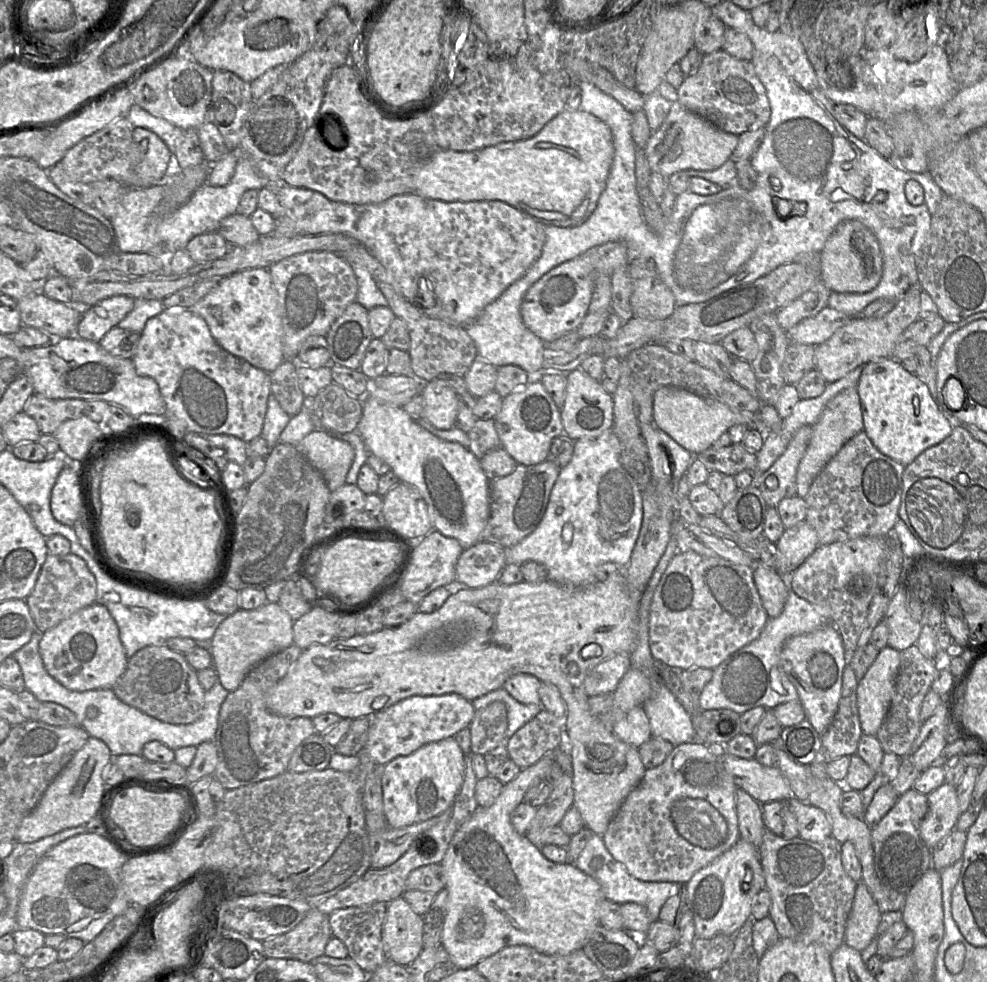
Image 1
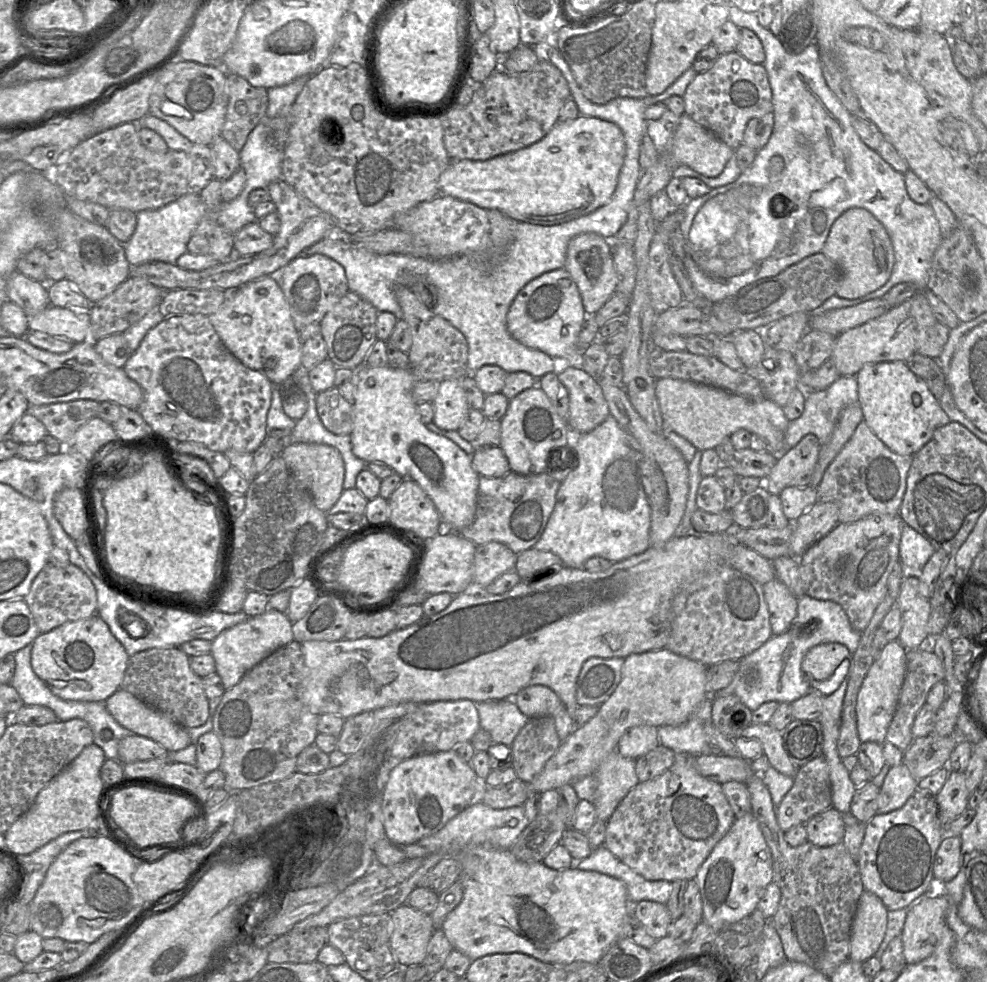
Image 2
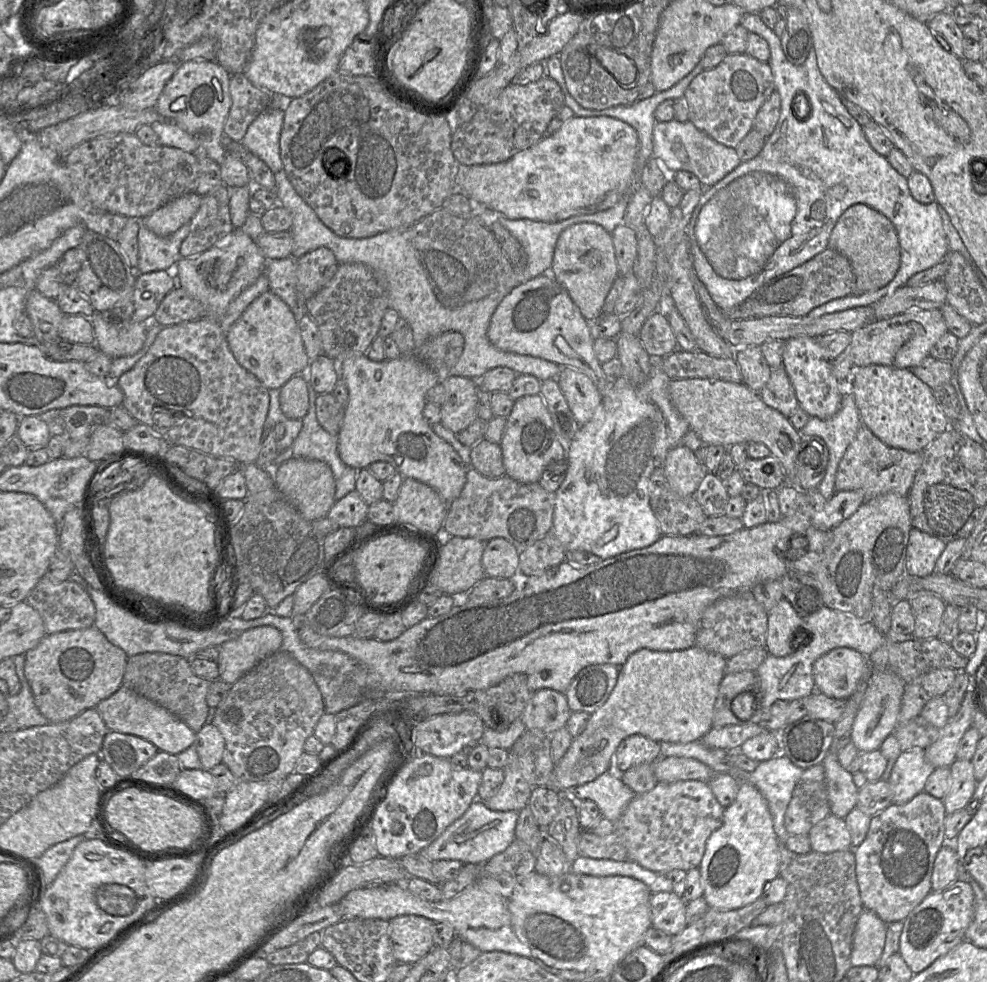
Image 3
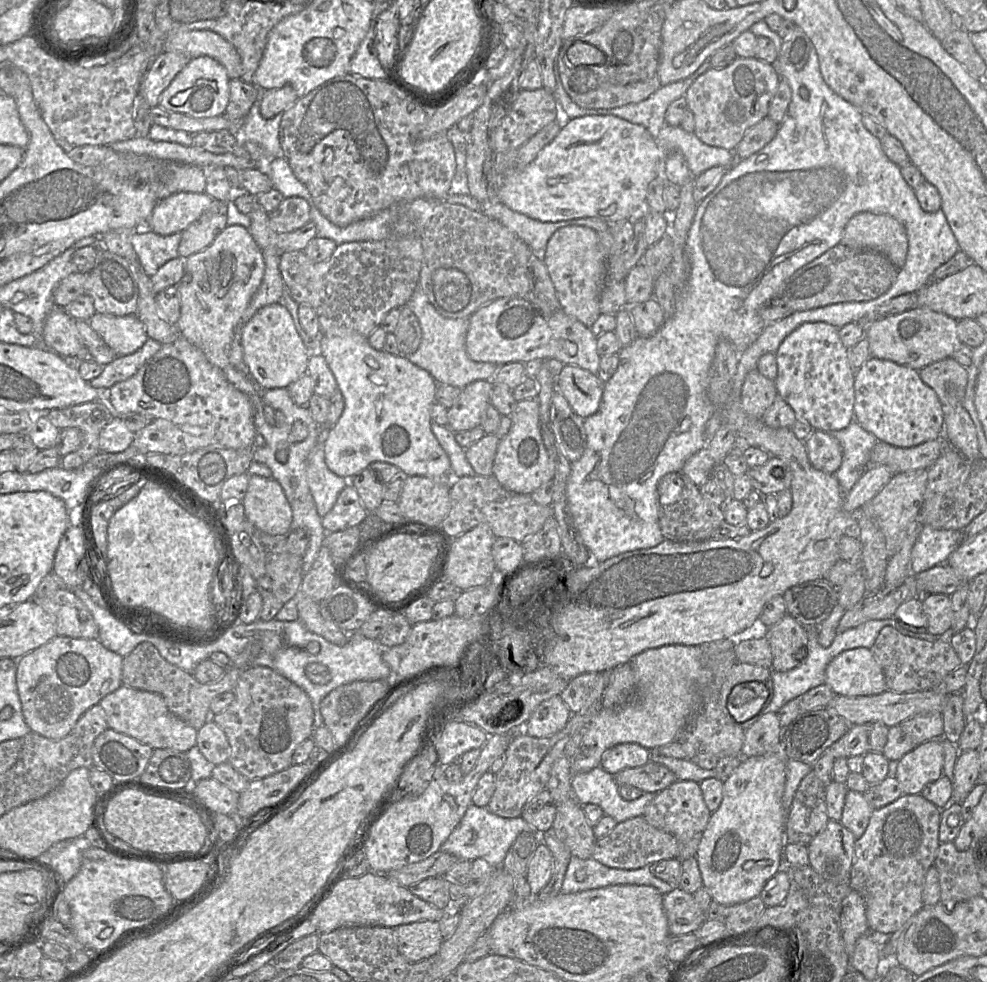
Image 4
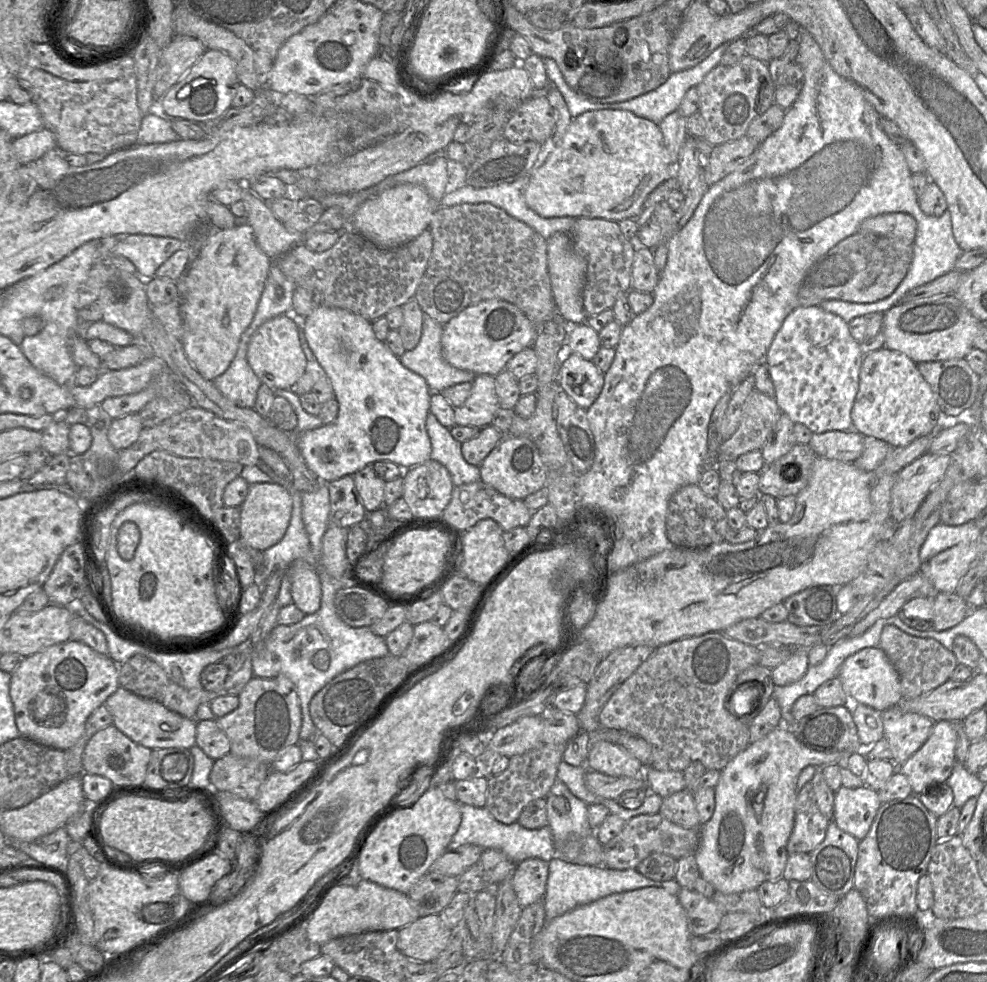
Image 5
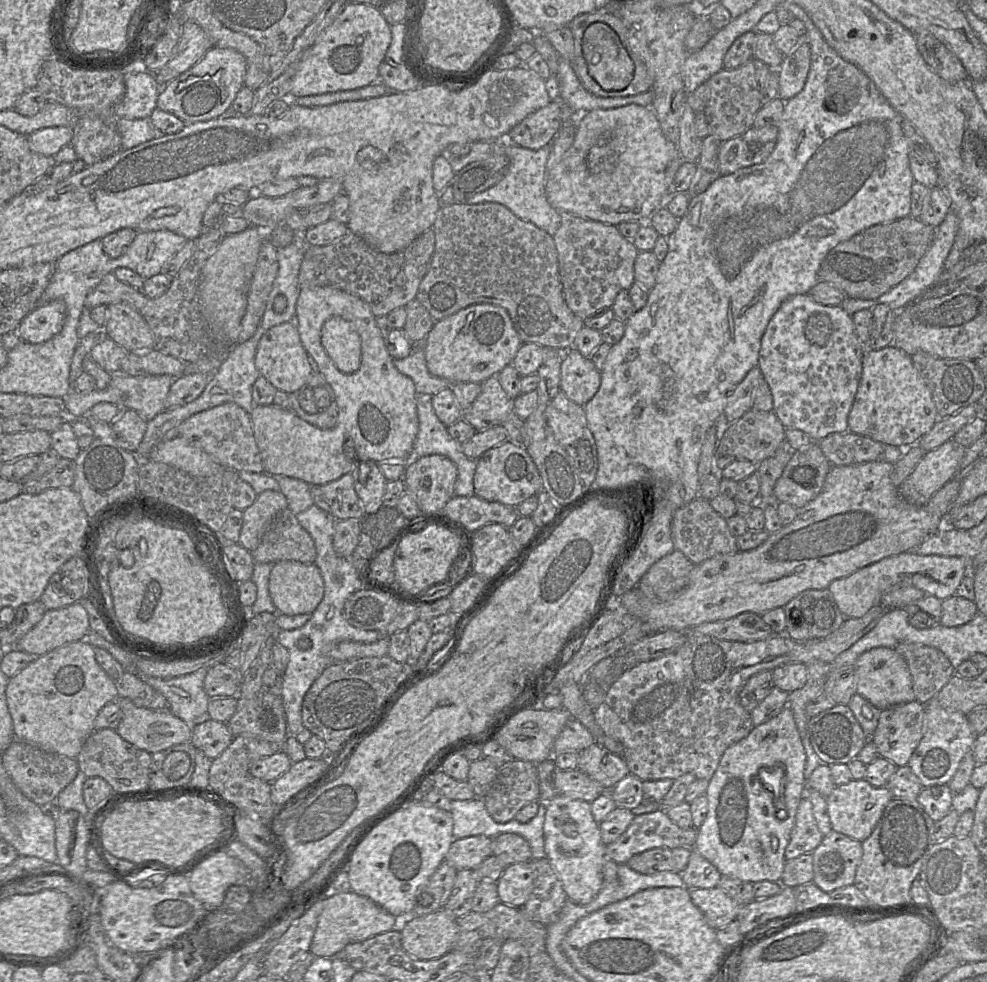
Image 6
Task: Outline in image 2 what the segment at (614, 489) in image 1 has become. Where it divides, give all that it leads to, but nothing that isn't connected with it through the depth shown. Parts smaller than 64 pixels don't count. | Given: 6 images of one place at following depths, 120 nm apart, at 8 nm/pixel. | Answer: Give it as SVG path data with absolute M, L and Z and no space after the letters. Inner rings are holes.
M610 414L594 430L582 433L574 450L576 466L560 483L554 509L533 547L556 554L563 566L579 569L584 569L584 563L591 557L598 556L615 563L646 551L650 547L651 509L640 478L639 462L643 453L638 441Z

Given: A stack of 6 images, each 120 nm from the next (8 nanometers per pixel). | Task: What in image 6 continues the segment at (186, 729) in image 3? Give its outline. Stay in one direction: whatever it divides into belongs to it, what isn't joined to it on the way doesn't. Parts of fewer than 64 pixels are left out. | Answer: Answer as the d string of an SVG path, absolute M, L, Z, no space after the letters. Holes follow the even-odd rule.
M118 697L113 702L117 702L123 713L123 718L115 731L123 740L140 750L153 754L191 740L192 726L174 716L169 710L140 708L128 698Z

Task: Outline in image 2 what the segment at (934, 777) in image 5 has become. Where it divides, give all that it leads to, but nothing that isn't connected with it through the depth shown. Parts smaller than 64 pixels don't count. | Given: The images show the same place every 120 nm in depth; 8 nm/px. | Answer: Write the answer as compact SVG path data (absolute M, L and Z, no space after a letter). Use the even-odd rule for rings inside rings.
M901 763L890 768L878 796L878 814L886 814L901 808L918 789L918 781L908 767Z

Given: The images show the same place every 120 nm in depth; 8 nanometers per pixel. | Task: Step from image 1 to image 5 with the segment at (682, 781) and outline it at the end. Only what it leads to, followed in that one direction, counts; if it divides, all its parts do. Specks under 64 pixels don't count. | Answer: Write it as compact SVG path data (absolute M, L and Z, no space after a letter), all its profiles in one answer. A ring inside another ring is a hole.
M683 789L666 798L658 812L672 823L685 829L700 829L701 822L691 789Z

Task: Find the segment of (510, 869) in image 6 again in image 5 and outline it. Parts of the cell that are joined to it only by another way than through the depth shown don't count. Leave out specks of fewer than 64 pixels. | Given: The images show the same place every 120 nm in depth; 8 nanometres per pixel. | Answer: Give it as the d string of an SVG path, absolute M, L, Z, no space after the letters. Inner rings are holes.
M529 858L517 864L512 874L512 885L521 907L542 900L549 873L549 863L540 858Z

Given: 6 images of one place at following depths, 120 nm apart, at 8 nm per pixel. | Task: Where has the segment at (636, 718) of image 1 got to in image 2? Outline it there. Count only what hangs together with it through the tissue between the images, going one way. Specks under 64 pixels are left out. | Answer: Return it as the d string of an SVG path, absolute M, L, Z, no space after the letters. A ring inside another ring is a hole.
M636 726L628 729L617 743L616 751L625 758L637 759L659 745L656 727Z

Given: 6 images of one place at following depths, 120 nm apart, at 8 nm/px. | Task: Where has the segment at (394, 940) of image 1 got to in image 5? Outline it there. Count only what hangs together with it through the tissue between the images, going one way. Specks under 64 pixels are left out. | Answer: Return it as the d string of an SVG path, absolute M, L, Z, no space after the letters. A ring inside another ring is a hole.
M431 914L398 929L397 947L411 960L433 962L446 948L452 932L439 914Z

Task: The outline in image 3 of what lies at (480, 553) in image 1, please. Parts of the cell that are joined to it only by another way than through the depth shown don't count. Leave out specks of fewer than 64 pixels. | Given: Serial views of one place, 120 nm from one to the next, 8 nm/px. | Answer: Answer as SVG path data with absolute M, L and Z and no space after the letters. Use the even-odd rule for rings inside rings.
M493 538L486 542L482 565L488 577L511 579L519 571L519 550L504 538Z

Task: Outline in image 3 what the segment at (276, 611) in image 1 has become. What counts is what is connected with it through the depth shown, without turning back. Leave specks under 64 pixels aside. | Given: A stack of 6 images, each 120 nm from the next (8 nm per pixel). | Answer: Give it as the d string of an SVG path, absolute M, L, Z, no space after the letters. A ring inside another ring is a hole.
M259 626L244 631L239 637L226 641L219 646L219 679L233 685L259 662L274 654L282 645L281 632L272 626Z

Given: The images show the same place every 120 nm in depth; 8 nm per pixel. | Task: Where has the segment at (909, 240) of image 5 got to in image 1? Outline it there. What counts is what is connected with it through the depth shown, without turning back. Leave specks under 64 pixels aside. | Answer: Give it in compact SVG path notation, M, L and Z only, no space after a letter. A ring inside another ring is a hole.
M843 220L827 239L821 255L821 281L833 292L866 293L880 282L883 259L874 234L857 220Z

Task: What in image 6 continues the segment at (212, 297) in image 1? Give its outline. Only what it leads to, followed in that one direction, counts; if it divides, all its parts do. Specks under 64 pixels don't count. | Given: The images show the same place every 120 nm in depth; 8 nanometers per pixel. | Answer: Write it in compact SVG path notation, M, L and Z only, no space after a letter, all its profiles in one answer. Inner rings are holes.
M295 316L290 322L285 322L271 327L259 339L255 366L265 379L267 379L278 391L291 394L298 393L306 387L313 374L309 355L301 344L295 325Z

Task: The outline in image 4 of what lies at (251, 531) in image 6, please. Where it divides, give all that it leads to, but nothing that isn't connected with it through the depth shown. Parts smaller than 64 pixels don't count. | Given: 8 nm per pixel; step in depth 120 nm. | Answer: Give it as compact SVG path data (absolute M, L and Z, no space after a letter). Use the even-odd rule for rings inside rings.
M250 476L248 489L242 502L246 520L259 530L269 535L283 535L290 530L293 520L291 506L283 488L274 478Z

